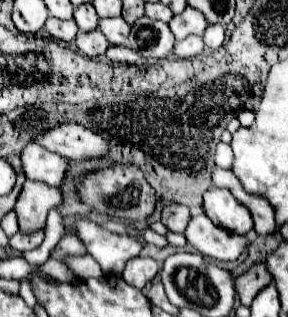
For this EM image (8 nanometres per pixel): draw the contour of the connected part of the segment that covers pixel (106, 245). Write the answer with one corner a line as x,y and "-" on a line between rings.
80,219
76,225
78,237
84,241
88,253
98,261
104,275
122,275
124,265
142,253
142,243
130,235
108,233
94,221

